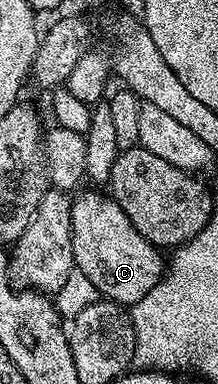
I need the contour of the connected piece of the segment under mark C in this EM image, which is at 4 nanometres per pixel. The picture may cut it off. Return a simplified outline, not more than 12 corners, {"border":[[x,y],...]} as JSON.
{"border":[[98,189],[72,200],[72,262],[131,305],[166,270],[161,248]]}

